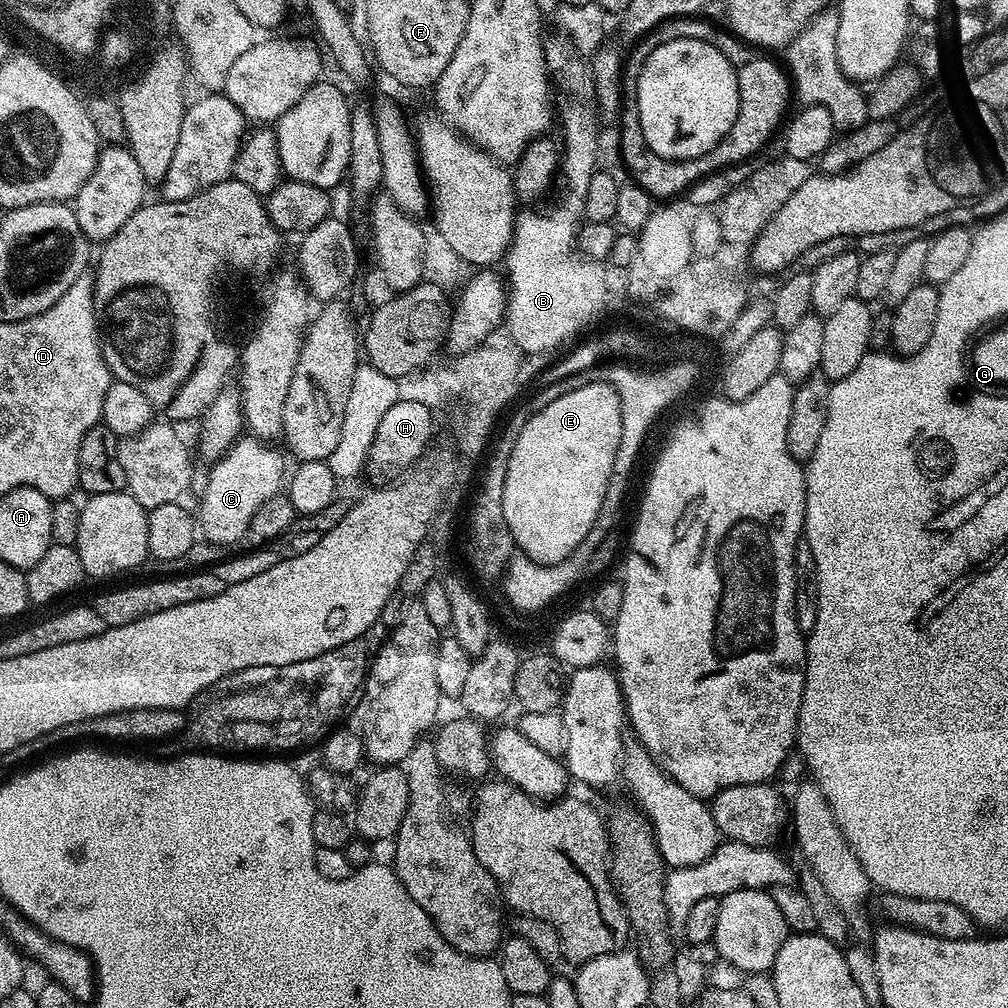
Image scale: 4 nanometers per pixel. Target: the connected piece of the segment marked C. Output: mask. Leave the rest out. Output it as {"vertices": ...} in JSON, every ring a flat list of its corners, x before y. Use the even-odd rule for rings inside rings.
{"vertices":[[244,434,236,443,228,447,228,451,211,465,208,472,208,481,204,484,204,493,200,496,200,512,198,511,198,532,205,541,211,544,232,546,240,539,248,536,250,518,258,511,258,506,266,502,266,498,274,498,281,495,282,485,286,480,286,468,284,472,285,453,279,452,271,443,258,440,251,434]]}

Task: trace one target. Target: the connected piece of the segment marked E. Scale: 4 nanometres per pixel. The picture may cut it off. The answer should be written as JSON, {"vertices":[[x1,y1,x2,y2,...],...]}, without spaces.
{"vertices":[[594,384,563,394,522,427,506,469,502,518,506,518,506,526,523,555,536,563,556,564,583,542,602,510,621,438,620,395,611,384]]}

